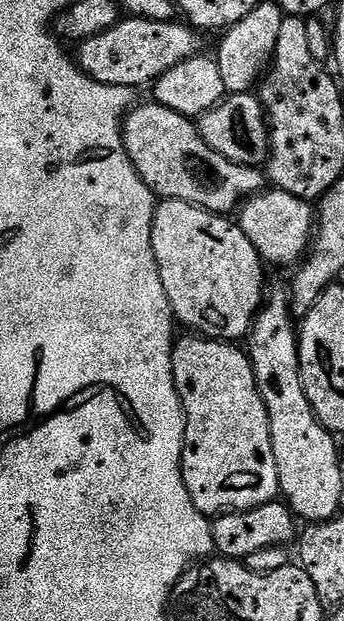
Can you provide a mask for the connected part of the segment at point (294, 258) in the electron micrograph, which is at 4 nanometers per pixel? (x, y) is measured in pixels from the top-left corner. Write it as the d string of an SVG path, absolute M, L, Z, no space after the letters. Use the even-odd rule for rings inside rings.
M263 189L251 195L236 212L239 229L252 241L263 264L278 267L281 263L297 264L305 256L316 230L316 207L311 200L292 197L277 189Z

